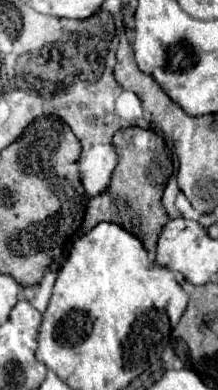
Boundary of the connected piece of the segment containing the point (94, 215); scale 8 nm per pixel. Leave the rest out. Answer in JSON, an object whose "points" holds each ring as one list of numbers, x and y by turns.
{"points":[[124,128,116,132,116,142,112,144,116,154,118,154,118,166,112,176,112,182,108,190,96,198,90,200,86,218,82,224,82,232,90,232,96,224,100,222,114,222,134,234,136,238,142,240,146,252,150,254,150,260,154,260,156,252,156,240,164,224,168,222,168,214,162,206,162,192,172,176,172,156,164,140,154,134,152,130,142,130,142,128]]}

